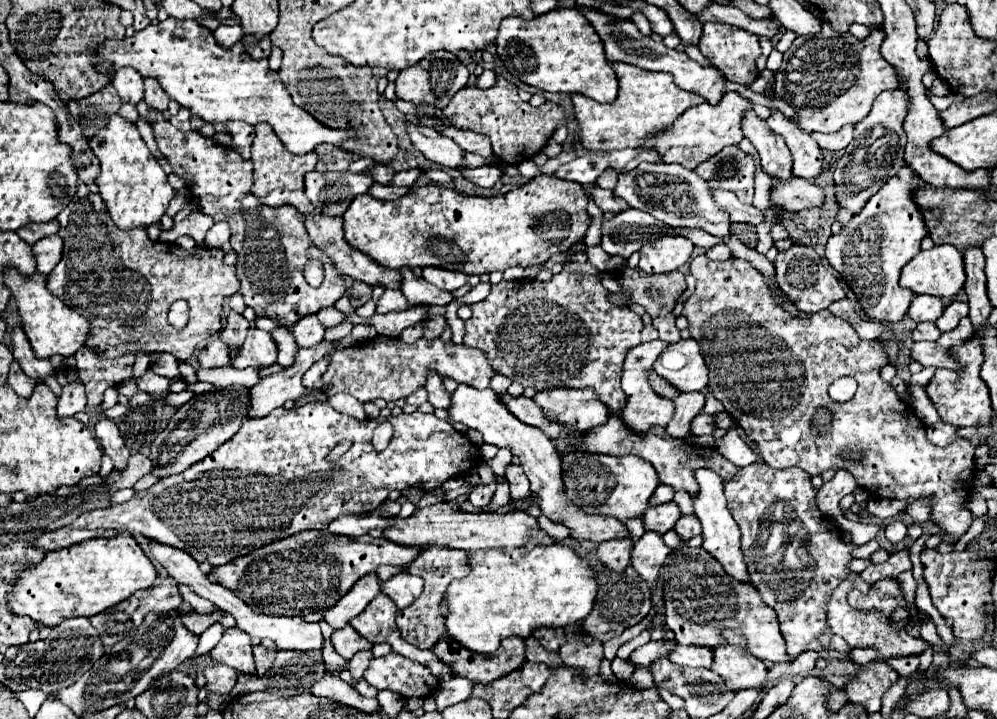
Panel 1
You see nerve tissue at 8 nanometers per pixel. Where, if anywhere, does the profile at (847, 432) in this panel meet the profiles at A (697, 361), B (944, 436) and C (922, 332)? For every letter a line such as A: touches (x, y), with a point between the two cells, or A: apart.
A: touches (703, 359)
B: touches (934, 443)
C: apart

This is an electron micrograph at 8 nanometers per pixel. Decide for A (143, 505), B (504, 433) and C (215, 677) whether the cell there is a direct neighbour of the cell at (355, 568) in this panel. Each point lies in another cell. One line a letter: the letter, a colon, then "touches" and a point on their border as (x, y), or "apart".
A: touches (269, 543)
B: apart
C: apart

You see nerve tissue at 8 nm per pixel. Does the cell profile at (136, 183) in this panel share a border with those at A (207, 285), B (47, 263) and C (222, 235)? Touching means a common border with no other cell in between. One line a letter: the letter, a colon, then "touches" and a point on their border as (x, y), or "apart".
A: touches (112, 219)
B: apart
C: apart

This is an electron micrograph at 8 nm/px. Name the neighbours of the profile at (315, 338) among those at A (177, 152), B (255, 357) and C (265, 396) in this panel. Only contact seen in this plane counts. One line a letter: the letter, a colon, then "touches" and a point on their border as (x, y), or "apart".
A: touches (301, 317)
B: apart
C: touches (308, 347)

